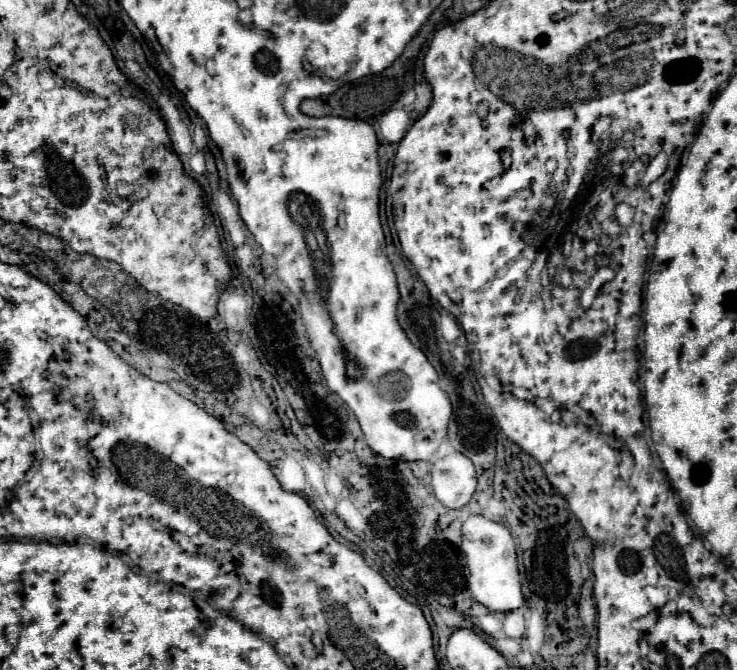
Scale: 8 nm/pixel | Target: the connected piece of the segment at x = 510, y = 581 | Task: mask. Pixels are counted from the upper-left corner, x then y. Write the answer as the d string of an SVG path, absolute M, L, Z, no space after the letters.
M470 515L462 524L461 552L466 557L469 570L467 584L476 602L494 612L510 612L524 604L520 572L516 562L516 544L510 536L510 530L504 524L490 522L486 518Z

